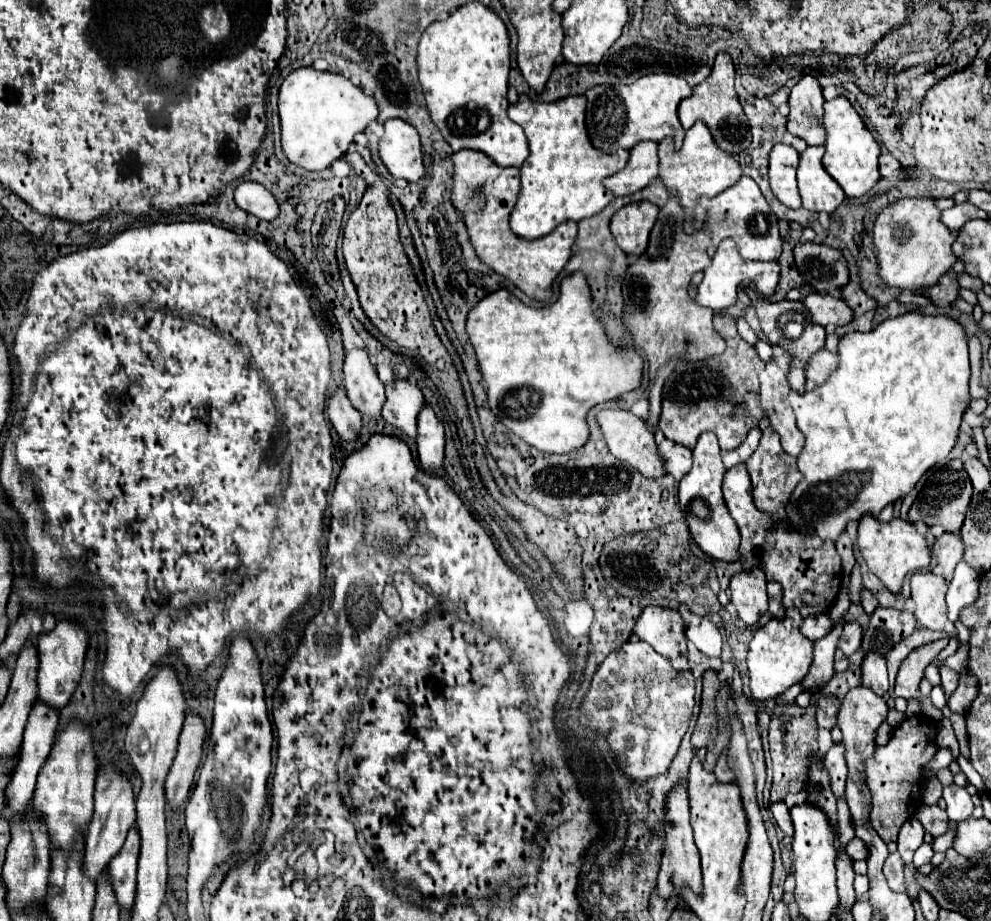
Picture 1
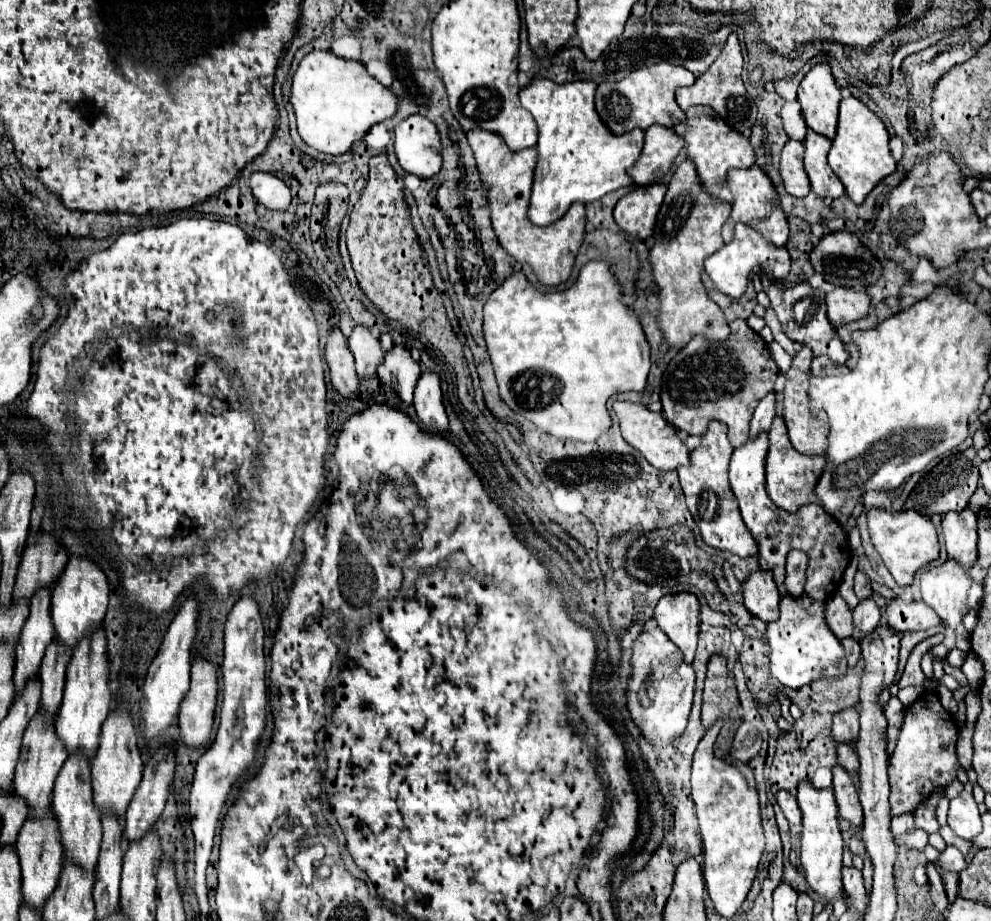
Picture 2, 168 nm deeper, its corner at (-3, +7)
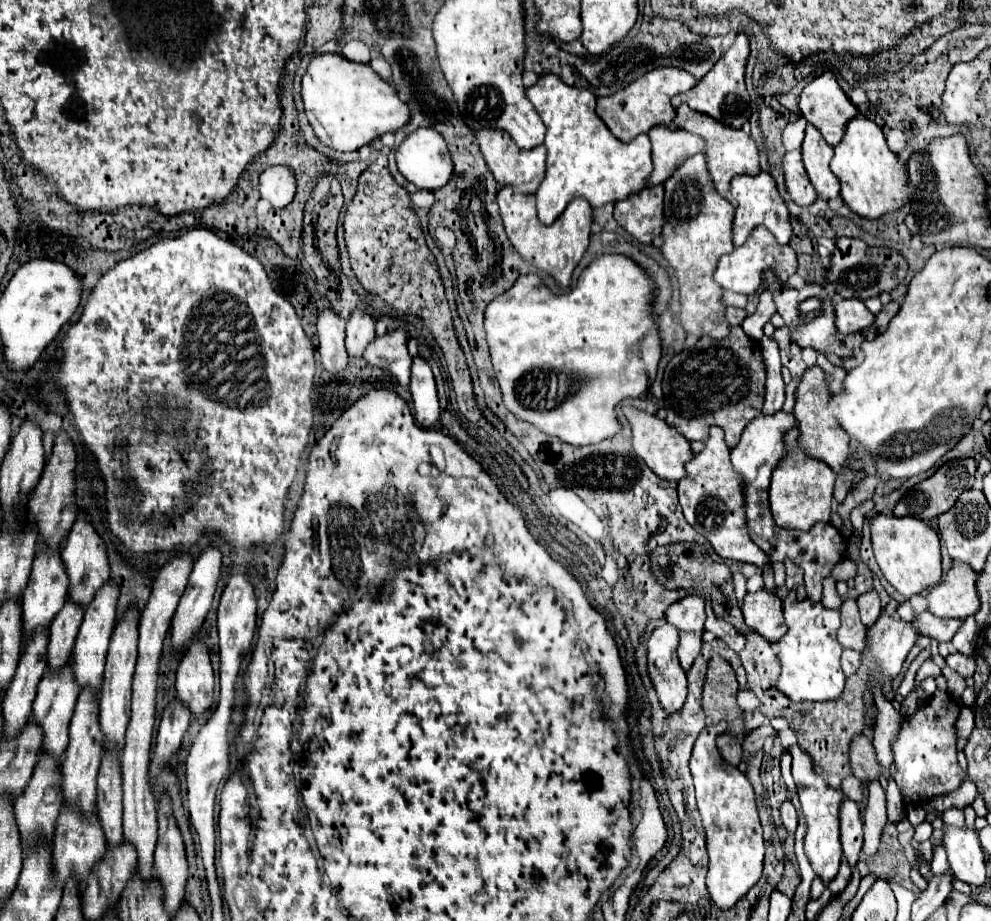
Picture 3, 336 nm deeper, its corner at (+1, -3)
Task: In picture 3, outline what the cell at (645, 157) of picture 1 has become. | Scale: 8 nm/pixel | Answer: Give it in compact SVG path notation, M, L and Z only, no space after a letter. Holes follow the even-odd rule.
M656 126L648 132L652 142L652 164L654 170L648 176L648 186L658 186L674 174L674 170L690 156L704 150L704 140L684 130L668 130Z

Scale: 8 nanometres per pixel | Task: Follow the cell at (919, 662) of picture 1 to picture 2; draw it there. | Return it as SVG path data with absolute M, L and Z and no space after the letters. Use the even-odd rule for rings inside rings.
M934 634L934 636L926 638L926 640L922 640L922 642L912 650L912 654L910 654L910 658L908 658L908 664L906 664L906 668L904 668L904 674L902 674L900 682L898 682L900 688L906 688L906 686L924 686L924 672L922 672L922 668L920 668L920 660L922 660L922 656L924 656L934 644L940 644L942 640L944 640L944 634Z

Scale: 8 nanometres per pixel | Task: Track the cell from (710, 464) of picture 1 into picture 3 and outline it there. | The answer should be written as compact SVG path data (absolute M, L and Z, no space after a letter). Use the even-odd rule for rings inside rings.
M718 426L710 428L710 438L700 454L686 464L686 478L678 482L678 498L688 524L702 534L714 548L714 552L732 562L748 562L764 566L768 556L750 540L744 524L744 500L740 494L740 480L732 472L730 450L724 444L724 432Z

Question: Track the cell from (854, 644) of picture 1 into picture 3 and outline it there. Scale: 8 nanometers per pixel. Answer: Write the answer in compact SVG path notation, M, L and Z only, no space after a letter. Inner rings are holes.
M870 590L870 592L862 594L862 596L858 596L856 602L858 602L858 610L860 610L862 624L864 624L866 628L870 628L870 626L878 620L878 616L880 616L880 612L882 612L880 598L878 598L876 590Z

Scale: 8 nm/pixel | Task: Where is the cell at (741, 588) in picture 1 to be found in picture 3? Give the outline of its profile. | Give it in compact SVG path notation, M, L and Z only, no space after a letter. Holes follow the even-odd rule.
M758 590L754 594L746 594L742 602L744 622L750 630L762 634L766 640L776 642L786 632L782 602L776 594L766 590Z

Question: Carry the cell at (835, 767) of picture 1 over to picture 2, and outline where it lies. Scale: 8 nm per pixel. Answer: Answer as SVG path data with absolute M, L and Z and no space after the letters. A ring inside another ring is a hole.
M840 766L834 768L834 796L838 802L840 818L852 824L854 828L862 828L864 816L860 814L860 800L858 800L856 784L852 782L852 776Z

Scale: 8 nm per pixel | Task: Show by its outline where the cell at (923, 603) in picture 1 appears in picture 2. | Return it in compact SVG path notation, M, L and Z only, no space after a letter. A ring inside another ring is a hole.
M946 560L942 566L926 570L922 574L922 600L934 608L934 612L942 618L946 626L952 630L962 630L962 618L966 614L966 598L972 586L972 578L966 568L962 568L956 560Z

